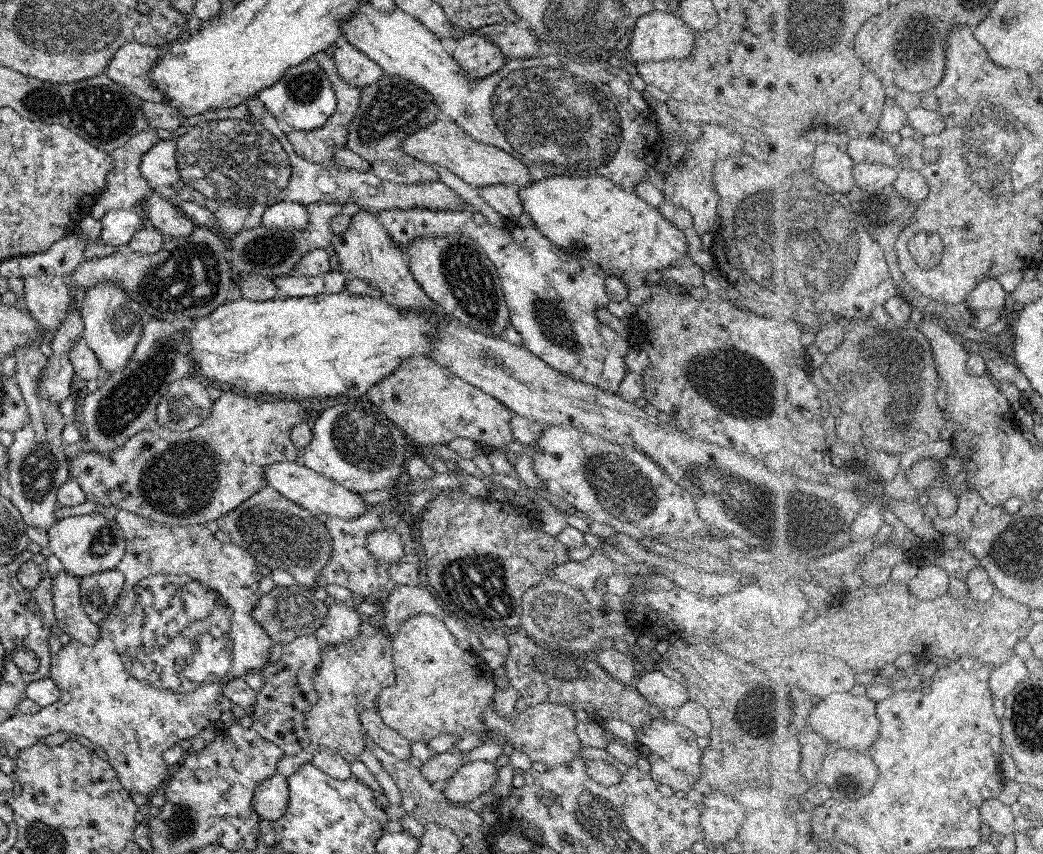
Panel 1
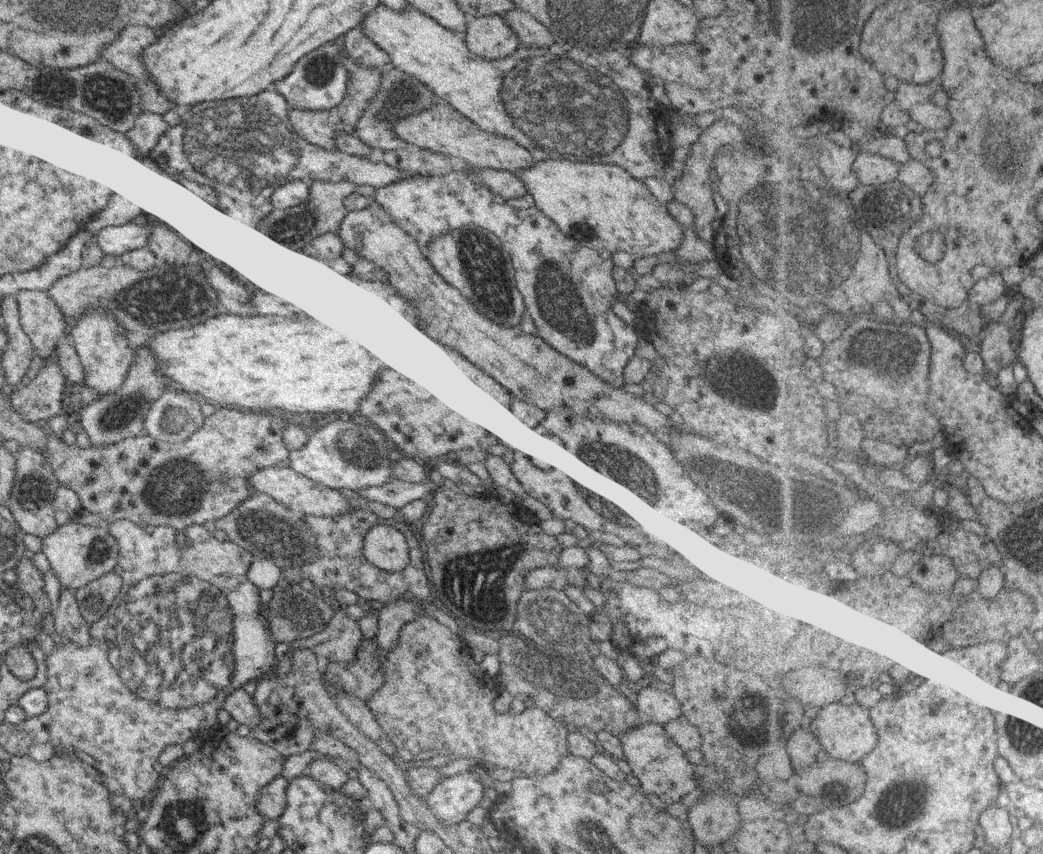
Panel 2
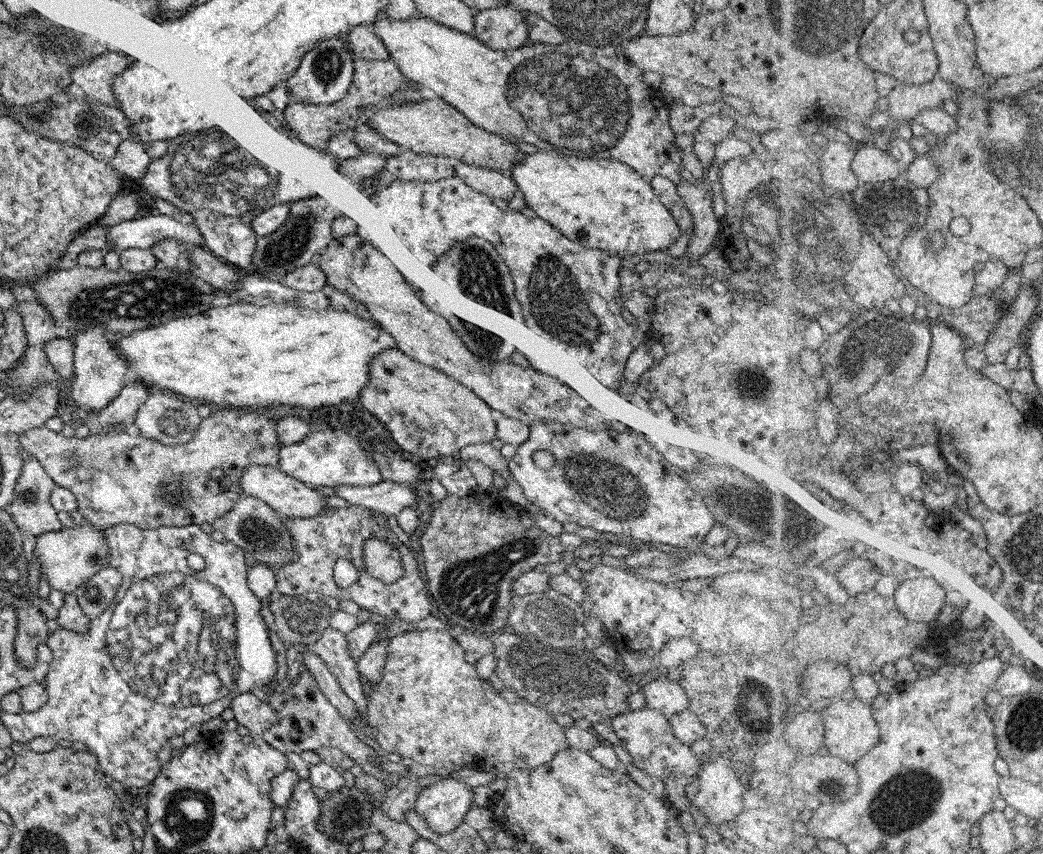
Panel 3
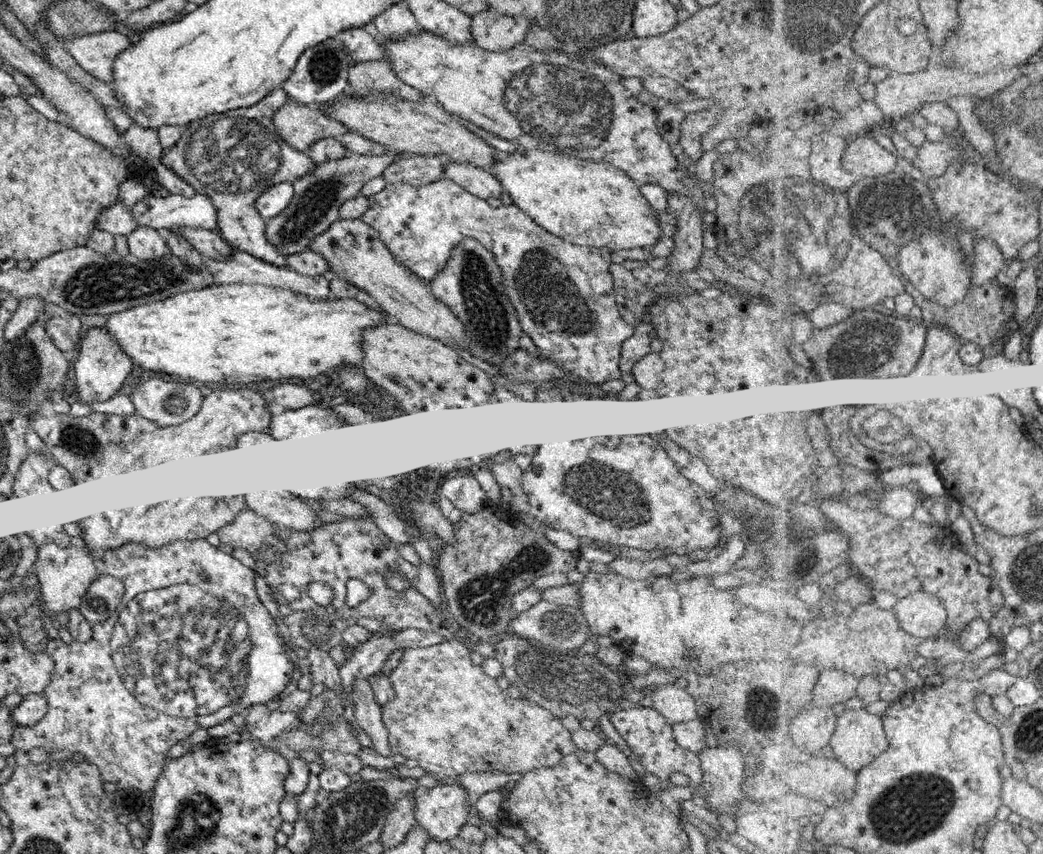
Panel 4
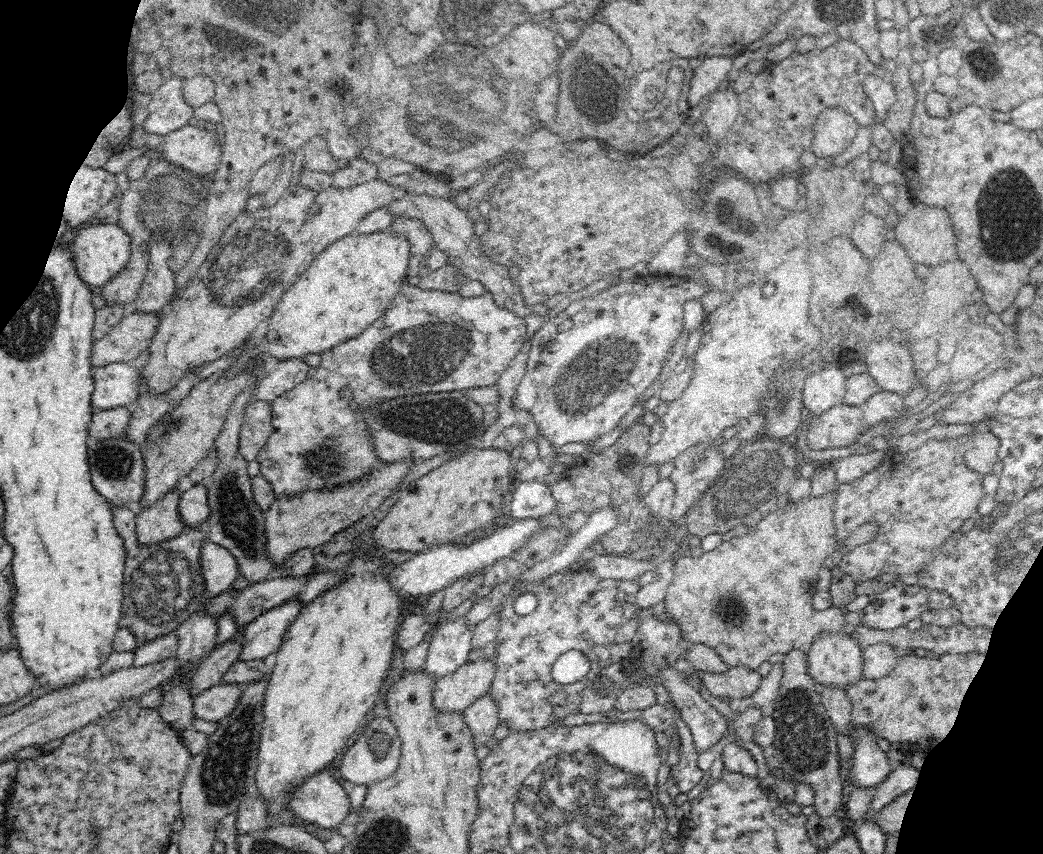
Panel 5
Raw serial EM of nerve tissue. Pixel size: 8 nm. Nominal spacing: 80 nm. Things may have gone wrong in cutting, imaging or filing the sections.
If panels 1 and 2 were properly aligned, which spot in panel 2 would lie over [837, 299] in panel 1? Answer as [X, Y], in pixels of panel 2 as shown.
[838, 297]

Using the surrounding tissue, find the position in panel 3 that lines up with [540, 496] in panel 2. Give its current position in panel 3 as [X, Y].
[538, 497]

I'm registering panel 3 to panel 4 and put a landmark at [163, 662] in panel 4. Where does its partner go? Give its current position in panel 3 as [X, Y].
[158, 651]

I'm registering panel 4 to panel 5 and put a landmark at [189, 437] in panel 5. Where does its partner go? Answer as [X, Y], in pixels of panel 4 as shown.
[382, 118]

